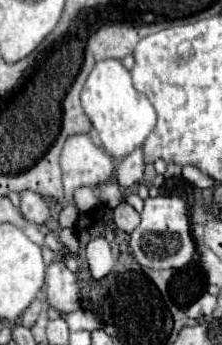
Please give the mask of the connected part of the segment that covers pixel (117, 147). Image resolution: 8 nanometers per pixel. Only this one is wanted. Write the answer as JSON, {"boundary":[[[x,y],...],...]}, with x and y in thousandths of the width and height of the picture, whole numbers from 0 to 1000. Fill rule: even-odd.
{"boundary":[[[459,174],[423,191],[369,261],[369,313],[423,359],[459,423],[514,458],[559,458],[604,429],[640,423],[703,354],[703,325],[676,290],[595,249],[586,209],[541,174]]]}

